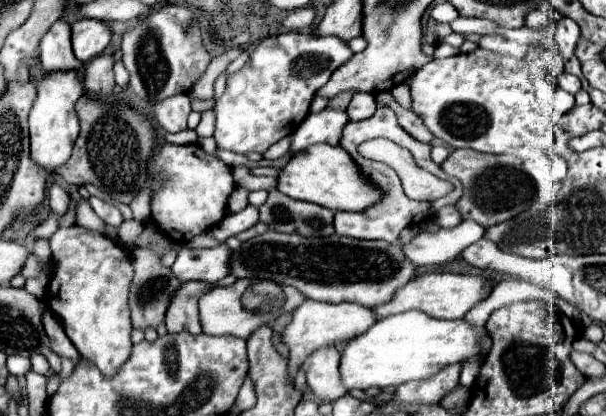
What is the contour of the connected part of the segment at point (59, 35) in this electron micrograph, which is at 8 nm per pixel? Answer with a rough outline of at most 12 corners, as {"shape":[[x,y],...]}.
{"shape":[[60,19],[40,41],[44,73],[82,69],[70,23]]}

